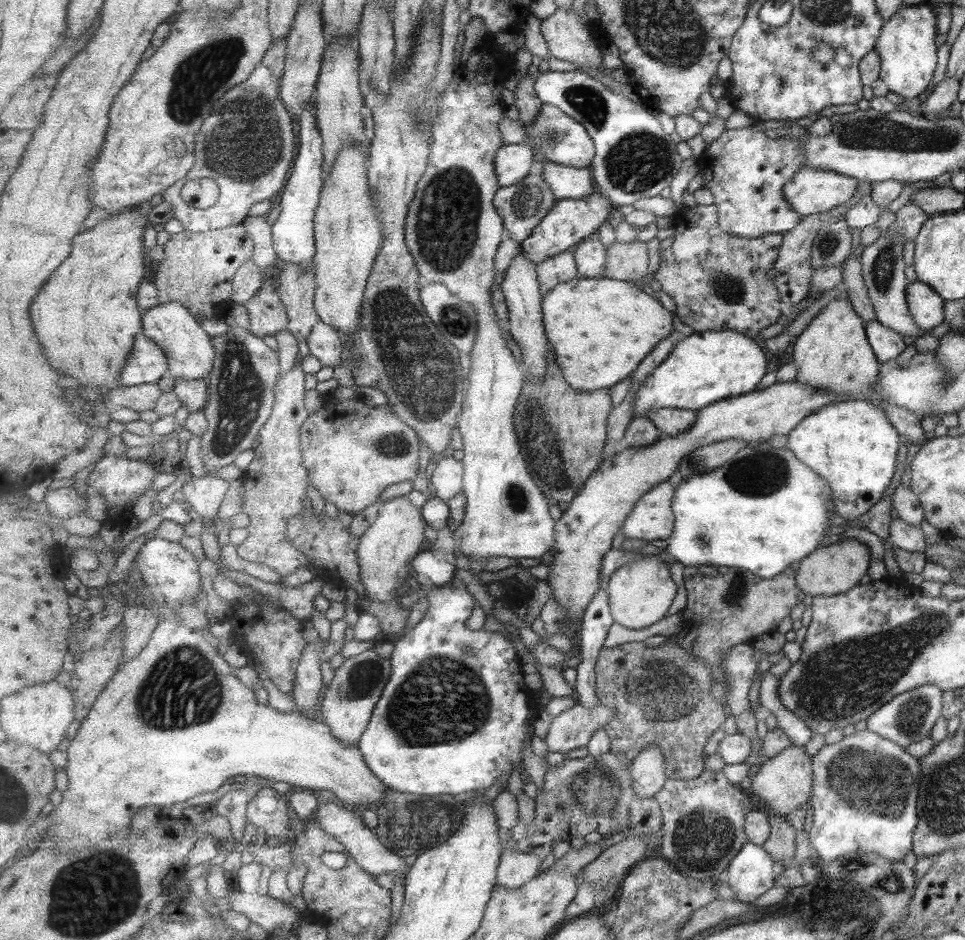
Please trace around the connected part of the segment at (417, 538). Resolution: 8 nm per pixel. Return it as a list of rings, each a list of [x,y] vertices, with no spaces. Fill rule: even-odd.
[[[406,495],[395,497],[382,506],[377,521],[360,538],[358,550],[361,583],[365,584],[369,599],[387,602],[397,595],[399,587],[406,586],[405,580],[413,574],[412,563],[426,541],[425,525],[428,526],[421,508],[413,506]]]

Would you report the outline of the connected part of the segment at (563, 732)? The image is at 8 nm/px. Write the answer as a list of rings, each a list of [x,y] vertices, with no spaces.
[[[601,702],[592,708],[577,703],[553,717],[546,734],[550,752],[565,754],[575,748],[587,746],[596,730],[605,727],[612,720],[615,711],[615,708]]]

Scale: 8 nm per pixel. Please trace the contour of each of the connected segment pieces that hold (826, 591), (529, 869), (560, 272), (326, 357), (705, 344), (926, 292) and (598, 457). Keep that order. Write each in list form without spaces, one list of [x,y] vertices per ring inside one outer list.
[[[855,539],[837,542],[820,550],[813,550],[803,561],[796,565],[795,584],[807,596],[825,596],[844,594],[859,584],[861,577],[867,574],[869,565],[868,548]]]
[[[505,849],[498,870],[498,884],[511,889],[527,885],[541,873],[541,859],[517,849]]]
[[[576,247],[546,258],[538,264],[538,278],[544,297],[557,285],[579,278]]]
[[[321,321],[317,326],[311,328],[311,334],[307,340],[309,352],[315,356],[323,366],[345,365],[341,362],[343,354],[343,340],[341,333],[335,326],[325,324]]]
[[[733,329],[694,332],[679,341],[669,358],[644,380],[638,390],[634,418],[664,408],[700,411],[726,398],[740,397],[755,391],[767,370],[767,354],[755,338]]]
[[[913,281],[906,287],[908,310],[913,323],[923,330],[941,329],[944,322],[943,302],[945,301],[924,282]]]
[[[549,343],[547,366],[542,379],[538,381],[527,373],[520,401],[516,406],[515,422],[517,438],[520,438],[521,450],[524,451],[531,474],[536,483],[544,490],[547,498],[571,504],[588,478],[595,474],[603,462],[603,448],[608,440],[609,415],[615,408],[611,404],[611,390],[596,390],[583,392],[574,389],[565,378],[564,371],[558,361],[554,344]]]

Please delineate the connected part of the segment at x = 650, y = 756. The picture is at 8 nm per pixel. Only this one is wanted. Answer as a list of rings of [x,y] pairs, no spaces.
[[[657,745],[643,749],[633,760],[630,771],[634,780],[634,789],[638,792],[639,798],[653,798],[661,792],[669,779],[667,762],[665,753]]]

